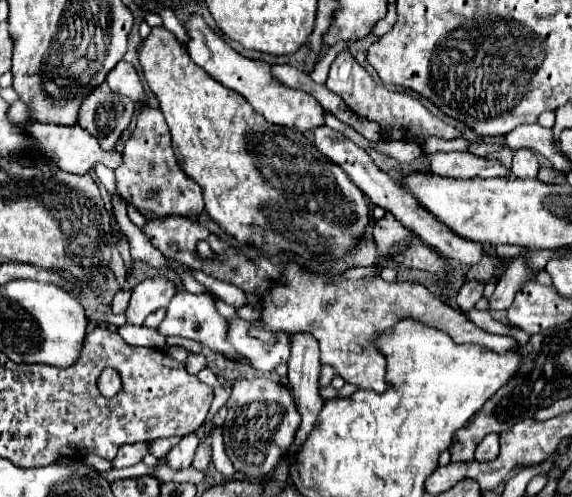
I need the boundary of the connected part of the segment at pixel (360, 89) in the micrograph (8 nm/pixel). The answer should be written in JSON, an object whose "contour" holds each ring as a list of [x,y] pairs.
{"contour":[[[344,49],[342,53],[338,53],[338,57],[334,59],[334,63],[330,65],[330,73],[328,73],[328,81],[326,87],[334,93],[338,93],[346,105],[350,109],[354,109],[358,115],[370,119],[370,121],[378,121],[384,129],[394,131],[394,129],[402,129],[408,135],[422,135],[422,137],[444,137],[444,139],[454,139],[460,137],[460,131],[448,123],[444,123],[442,119],[434,117],[418,99],[412,99],[406,93],[396,93],[396,91],[388,91],[382,85],[376,85],[372,81],[372,77],[366,73],[366,69],[362,65],[358,65],[358,61],[348,53],[348,49]]]}

